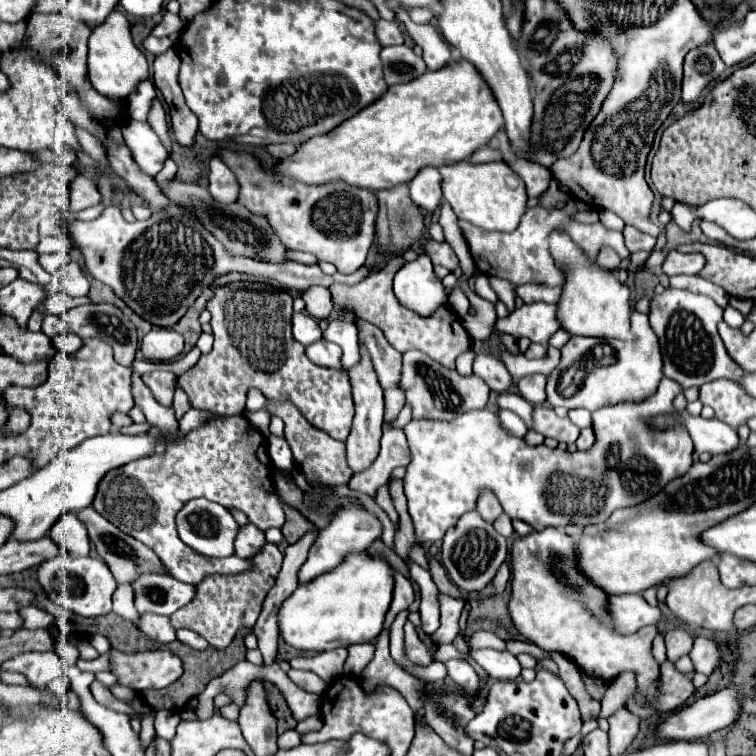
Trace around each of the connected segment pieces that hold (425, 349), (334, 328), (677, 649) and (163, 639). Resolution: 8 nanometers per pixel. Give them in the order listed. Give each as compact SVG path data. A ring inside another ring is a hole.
M395 256L387 261L385 267L381 267L379 271L373 271L369 277L365 277L357 285L351 285L351 287L349 285L337 285L337 283L331 285L329 289L331 289L333 301L347 307L347 309L353 309L361 319L379 327L383 331L385 339L399 353L417 349L417 351L429 355L431 359L437 359L443 367L455 367L457 355L471 349L471 339L469 339L467 331L463 329L459 317L447 307L441 307L429 319L421 319L417 313L413 313L413 311L401 307L401 303L397 303L397 297L393 292L393 279L403 262L405 261L400 256Z
M331 321L329 327L323 331L323 337L327 341L337 343L343 349L343 367L349 369L353 363L359 363L359 345L357 345L357 329L353 321Z
M671 629L665 633L665 645L667 645L667 659L677 661L679 657L687 655L693 647L693 637L685 629Z
M145 613L139 621L139 627L141 631L157 641L157 643L169 643L169 641L175 641L175 629L169 621L169 617L163 617L163 615L153 615L153 613Z

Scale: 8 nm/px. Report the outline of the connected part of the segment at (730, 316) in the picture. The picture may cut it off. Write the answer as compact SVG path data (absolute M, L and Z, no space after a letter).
M731 305L725 307L725 323L729 323L729 327L741 327L745 321L745 317Z

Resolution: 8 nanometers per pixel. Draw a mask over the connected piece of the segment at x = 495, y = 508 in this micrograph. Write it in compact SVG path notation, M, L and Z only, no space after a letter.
M483 491L481 499L477 501L477 513L479 513L485 521L493 523L493 521L503 513L503 507L497 503L497 499L493 499L493 495L489 495L489 491Z

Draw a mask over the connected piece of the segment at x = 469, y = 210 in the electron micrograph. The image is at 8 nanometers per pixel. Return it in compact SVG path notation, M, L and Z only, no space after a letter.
M457 161L441 167L439 171L443 177L441 179L443 197L449 201L451 209L459 219L489 231L513 231L519 225L519 219L525 213L527 203L525 183L505 161L493 163Z

